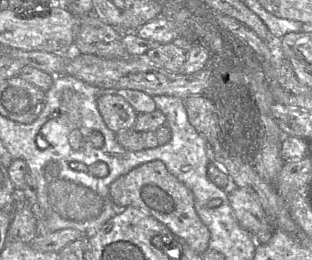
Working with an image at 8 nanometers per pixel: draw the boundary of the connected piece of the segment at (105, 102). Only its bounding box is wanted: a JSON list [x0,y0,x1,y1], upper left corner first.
[97,94,138,133]

